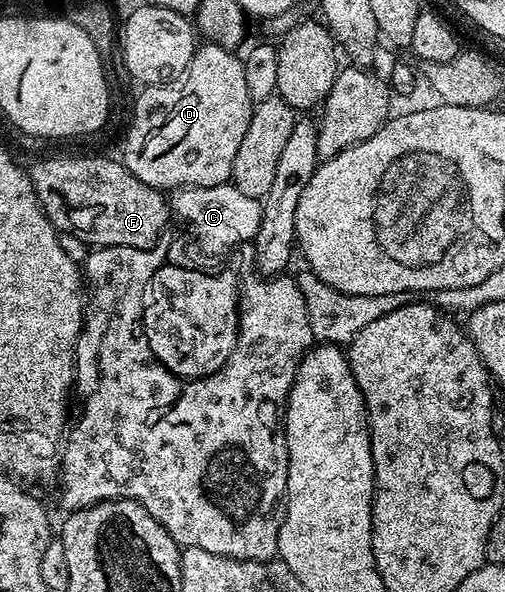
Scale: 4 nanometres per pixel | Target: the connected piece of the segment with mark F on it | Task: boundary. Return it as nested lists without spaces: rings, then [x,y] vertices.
[[[55,156],[52,160],[39,160],[29,168],[31,185],[56,232],[75,234],[88,246],[151,249],[162,239],[161,234],[171,219],[168,199],[158,189],[149,187],[128,172],[126,164],[115,160],[107,156]]]

